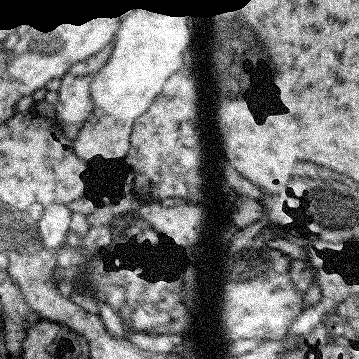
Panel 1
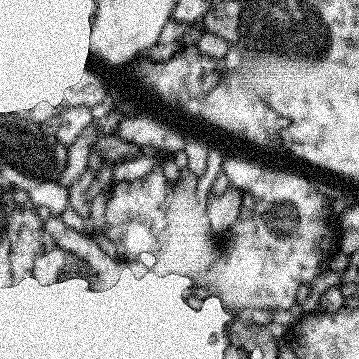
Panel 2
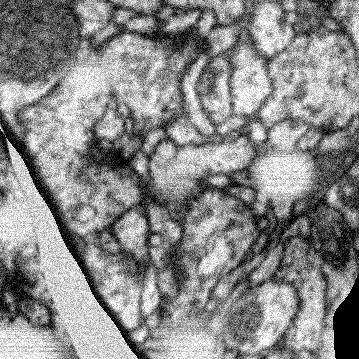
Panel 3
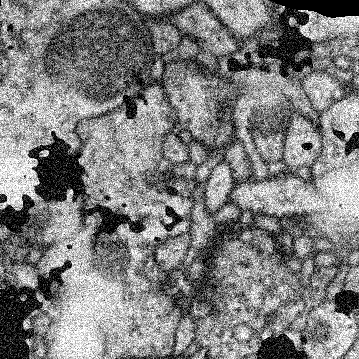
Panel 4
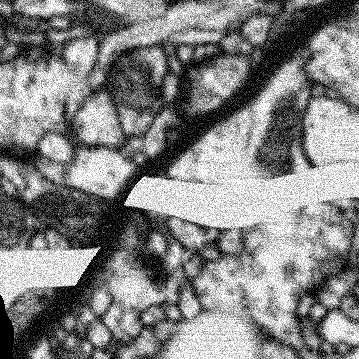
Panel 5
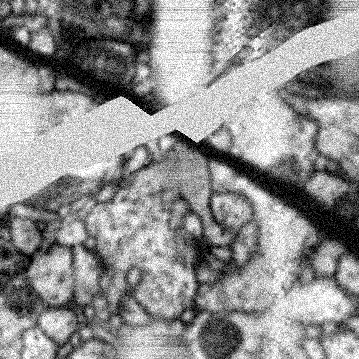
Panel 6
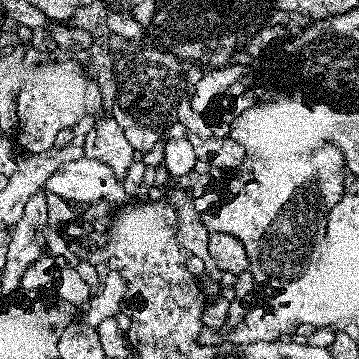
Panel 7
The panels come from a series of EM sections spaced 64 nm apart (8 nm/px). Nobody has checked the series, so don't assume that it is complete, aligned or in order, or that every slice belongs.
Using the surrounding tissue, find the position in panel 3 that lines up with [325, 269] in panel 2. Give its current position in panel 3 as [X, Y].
[24, 296]

